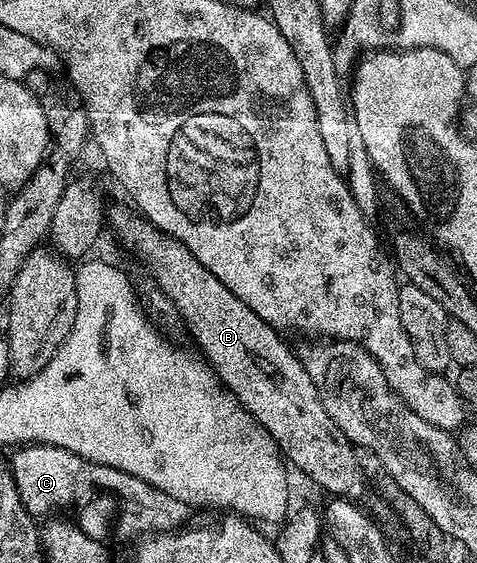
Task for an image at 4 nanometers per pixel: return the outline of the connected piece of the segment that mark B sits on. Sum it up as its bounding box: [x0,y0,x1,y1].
[108,209,368,500]

